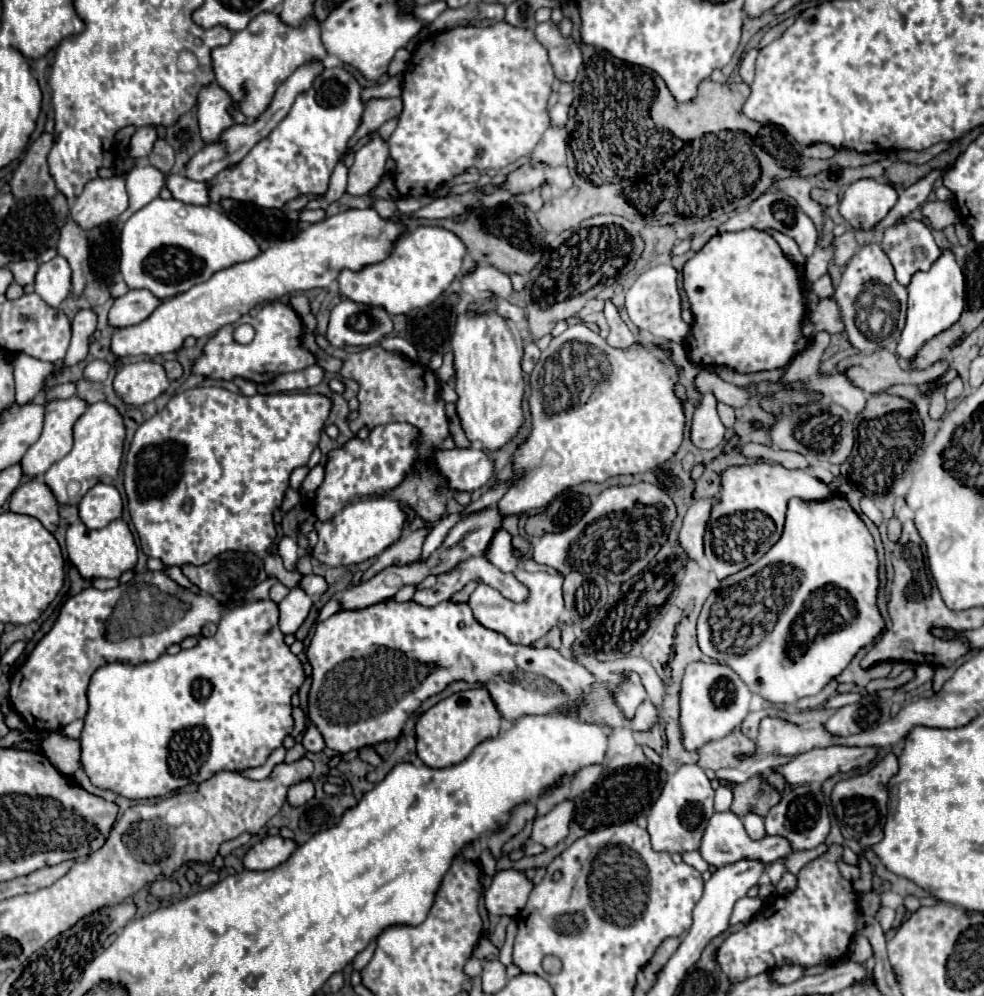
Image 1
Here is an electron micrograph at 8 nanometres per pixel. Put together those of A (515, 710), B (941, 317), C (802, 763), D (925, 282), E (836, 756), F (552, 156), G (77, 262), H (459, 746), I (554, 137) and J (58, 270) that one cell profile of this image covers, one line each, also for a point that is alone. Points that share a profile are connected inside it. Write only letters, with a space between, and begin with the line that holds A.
A
B D
C E
F I
G
H
J

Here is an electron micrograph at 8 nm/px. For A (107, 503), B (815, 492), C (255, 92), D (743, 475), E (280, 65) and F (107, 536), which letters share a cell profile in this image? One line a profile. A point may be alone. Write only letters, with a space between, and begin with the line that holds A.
A
B D
C E
F

